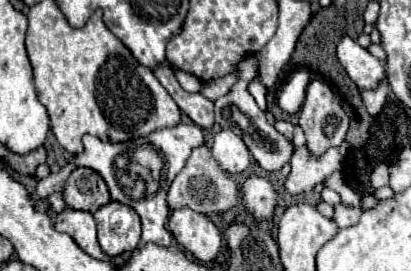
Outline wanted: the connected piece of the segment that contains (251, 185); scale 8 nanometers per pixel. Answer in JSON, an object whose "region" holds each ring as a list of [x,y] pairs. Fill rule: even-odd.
{"region":[[[248,177],[242,183],[242,199],[256,219],[270,219],[276,207],[276,191],[264,177]]]}

